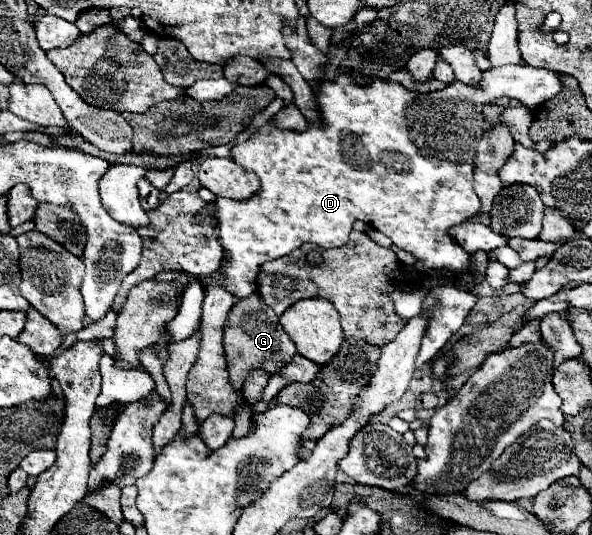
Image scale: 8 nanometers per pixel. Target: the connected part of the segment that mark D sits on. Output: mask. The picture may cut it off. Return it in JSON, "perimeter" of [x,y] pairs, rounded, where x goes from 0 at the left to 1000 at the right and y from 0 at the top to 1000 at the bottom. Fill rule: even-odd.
{"perimeter":[[[845,123],[814,135],[811,161],[794,161],[767,150],[736,172],[703,172],[682,164],[676,153],[632,150],[625,161],[605,161],[595,138],[581,135],[568,146],[547,146],[530,164],[530,191],[541,209],[541,232],[520,228],[514,247],[470,239],[463,221],[453,221],[432,239],[422,258],[399,269],[389,292],[416,321],[426,321],[439,336],[439,355],[416,374],[368,374],[372,393],[372,456],[382,467],[385,490],[372,501],[382,516],[382,535],[395,553],[422,553],[432,546],[432,512],[439,493],[483,479],[514,452],[537,456],[541,464],[571,464],[588,449],[595,419],[601,411],[652,437],[672,464],[706,482],[703,497],[682,497],[693,527],[703,512],[720,505],[791,505],[791,471],[757,434],[760,426],[791,415],[811,396],[811,370],[801,359],[801,295],[804,273],[821,247],[818,198],[858,179],[878,183],[892,202],[919,194],[949,168],[946,138],[922,127],[899,123]]]}

